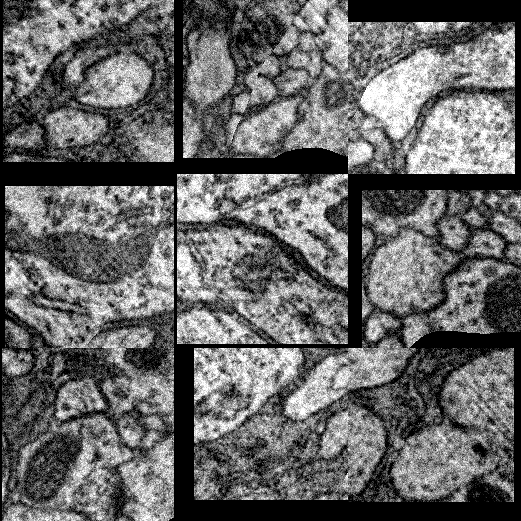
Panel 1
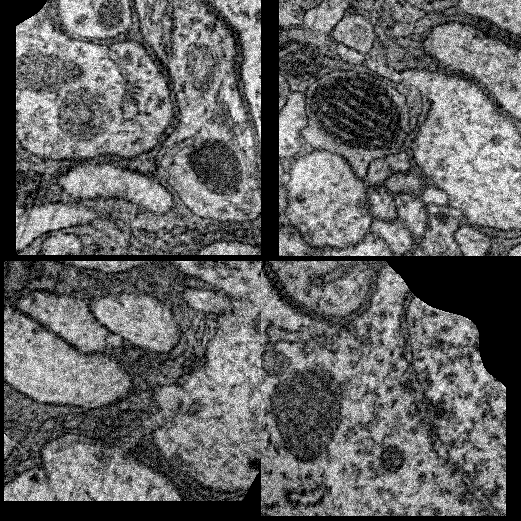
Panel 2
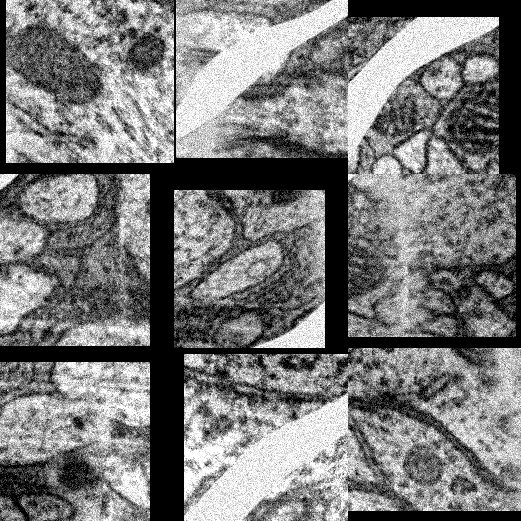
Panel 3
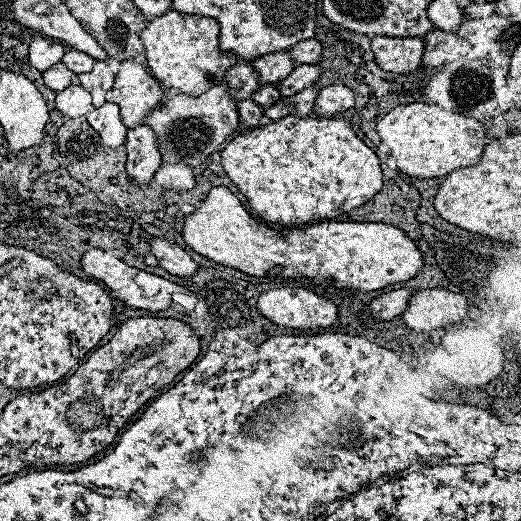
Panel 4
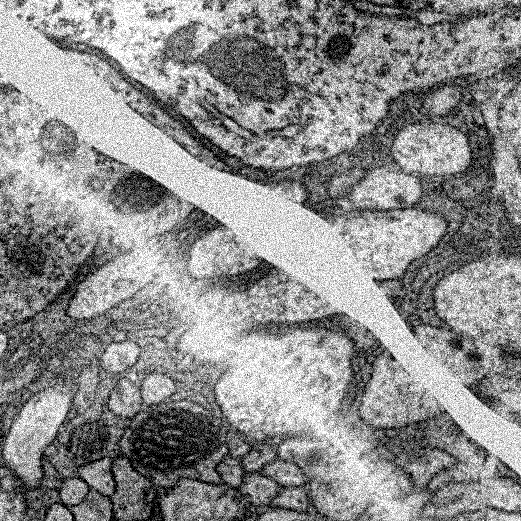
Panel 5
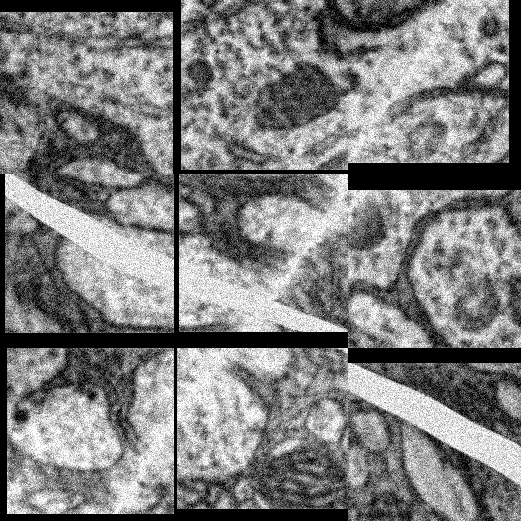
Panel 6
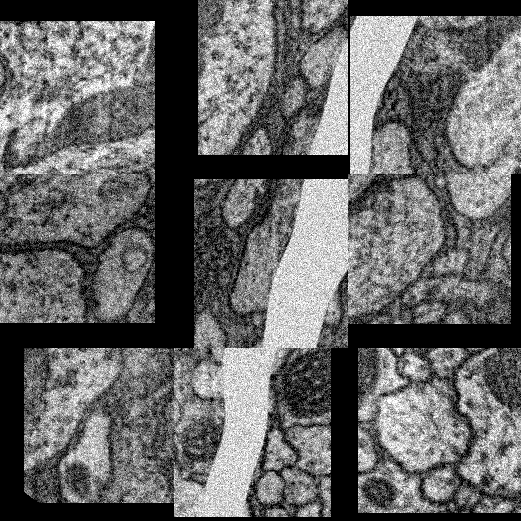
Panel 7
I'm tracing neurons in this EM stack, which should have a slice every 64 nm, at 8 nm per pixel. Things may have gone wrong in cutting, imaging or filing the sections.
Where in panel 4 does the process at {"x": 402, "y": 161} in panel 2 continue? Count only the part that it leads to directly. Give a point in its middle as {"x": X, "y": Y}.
{"x": 250, "y": 110}

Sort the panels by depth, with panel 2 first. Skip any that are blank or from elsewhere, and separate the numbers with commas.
2, 6, 5, 3, 7, 1, 4

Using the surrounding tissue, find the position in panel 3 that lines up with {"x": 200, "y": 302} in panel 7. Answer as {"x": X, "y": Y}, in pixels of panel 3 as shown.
{"x": 268, "y": 294}

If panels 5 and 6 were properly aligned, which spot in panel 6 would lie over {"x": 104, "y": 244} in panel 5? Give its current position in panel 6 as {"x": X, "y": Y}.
{"x": 401, "y": 285}

